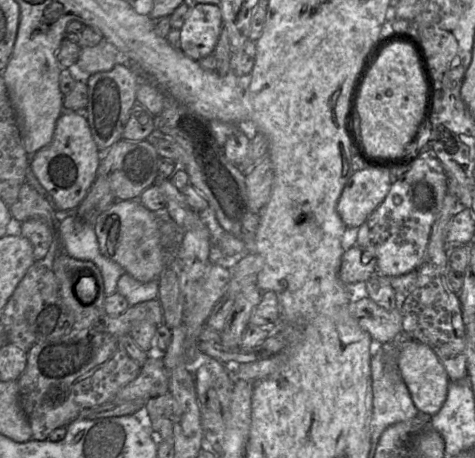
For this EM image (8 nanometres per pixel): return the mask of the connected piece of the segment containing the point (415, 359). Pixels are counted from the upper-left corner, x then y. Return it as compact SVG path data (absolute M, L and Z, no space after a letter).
M403 338L398 350L397 366L418 411L430 416L438 413L447 398L450 381L435 352L425 344Z

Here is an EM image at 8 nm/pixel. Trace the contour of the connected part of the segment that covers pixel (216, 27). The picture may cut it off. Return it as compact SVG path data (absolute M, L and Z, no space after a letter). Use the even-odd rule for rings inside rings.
M191 3L189 14L180 29L180 50L196 61L214 53L222 28L218 4Z

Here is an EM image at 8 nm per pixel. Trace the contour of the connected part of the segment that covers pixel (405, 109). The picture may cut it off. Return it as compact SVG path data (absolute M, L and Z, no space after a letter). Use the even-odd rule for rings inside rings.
M409 39L390 41L369 72L357 100L358 132L369 155L403 153L422 116L425 102L424 76L415 45Z

